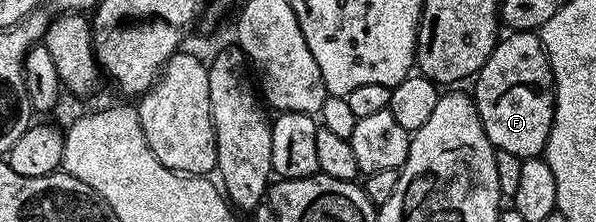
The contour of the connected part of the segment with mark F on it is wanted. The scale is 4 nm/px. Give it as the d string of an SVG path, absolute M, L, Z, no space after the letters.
M512 32L507 36L509 38L501 37L499 41L497 41L495 48L492 49L492 54L486 60L486 64L475 75L474 83L476 82L476 94L474 93L474 101L476 103L476 111L482 120L482 128L490 140L490 144L495 146L497 150L510 152L522 160L526 158L538 158L543 155L544 145L548 142L550 128L552 127L552 121L554 120L554 112L556 111L556 81L552 78L552 69L548 63L548 53L544 51L544 43L541 42L539 33Z

